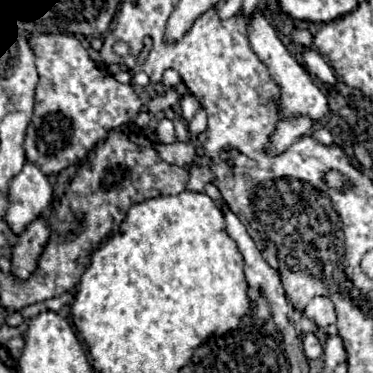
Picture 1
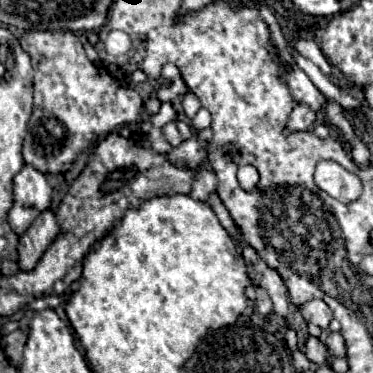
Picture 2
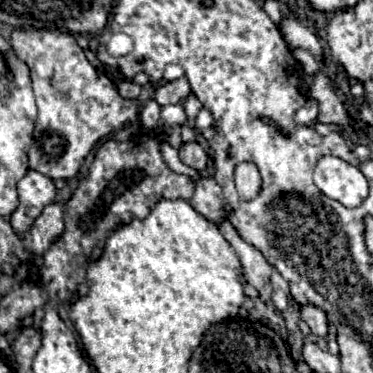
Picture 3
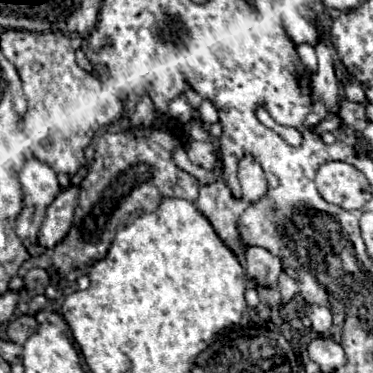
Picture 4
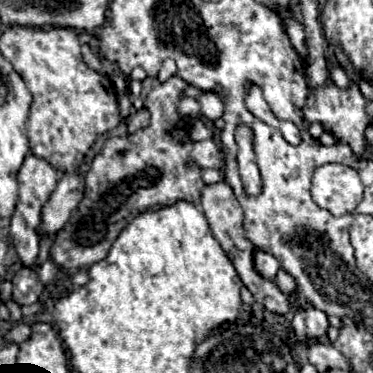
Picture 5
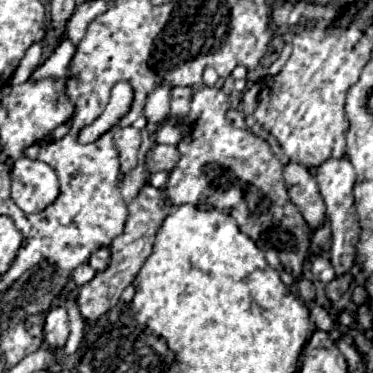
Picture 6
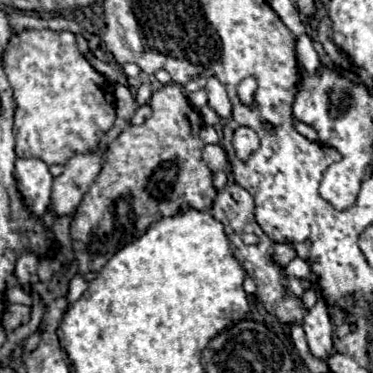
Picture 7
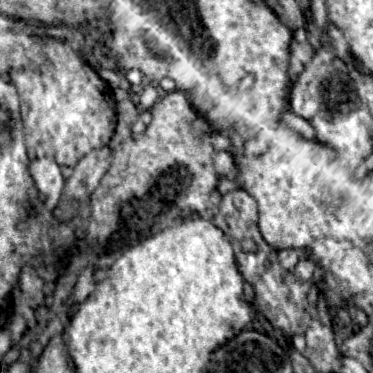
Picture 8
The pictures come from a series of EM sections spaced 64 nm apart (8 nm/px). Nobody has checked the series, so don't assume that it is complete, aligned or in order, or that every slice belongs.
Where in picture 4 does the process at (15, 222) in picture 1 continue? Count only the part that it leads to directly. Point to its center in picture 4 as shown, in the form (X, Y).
(40, 183)

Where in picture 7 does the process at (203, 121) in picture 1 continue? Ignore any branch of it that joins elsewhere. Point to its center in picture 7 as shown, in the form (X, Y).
(218, 99)

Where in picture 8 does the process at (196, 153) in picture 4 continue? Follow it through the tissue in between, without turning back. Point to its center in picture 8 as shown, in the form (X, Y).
(224, 164)

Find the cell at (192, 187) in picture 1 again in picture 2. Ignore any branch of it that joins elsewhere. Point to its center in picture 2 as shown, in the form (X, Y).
(205, 185)

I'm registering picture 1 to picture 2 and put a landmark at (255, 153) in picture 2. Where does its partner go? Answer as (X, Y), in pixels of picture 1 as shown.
(254, 156)

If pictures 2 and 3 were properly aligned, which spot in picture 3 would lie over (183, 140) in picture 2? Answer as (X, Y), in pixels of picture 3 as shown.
(182, 141)

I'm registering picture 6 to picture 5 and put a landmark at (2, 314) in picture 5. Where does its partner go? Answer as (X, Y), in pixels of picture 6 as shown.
(362, 317)

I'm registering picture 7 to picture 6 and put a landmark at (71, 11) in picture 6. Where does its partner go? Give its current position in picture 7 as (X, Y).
(300, 12)

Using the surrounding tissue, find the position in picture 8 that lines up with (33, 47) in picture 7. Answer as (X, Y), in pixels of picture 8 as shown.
(37, 55)

